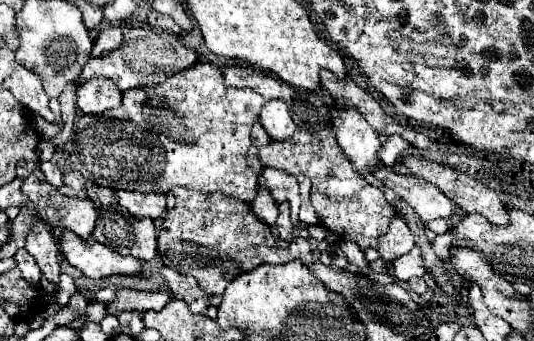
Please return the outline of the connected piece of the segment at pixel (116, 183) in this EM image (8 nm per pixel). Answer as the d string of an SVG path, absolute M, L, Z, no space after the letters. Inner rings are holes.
M199 61L195 63L193 67L189 69L183 69L171 77L167 77L165 83L159 83L159 85L153 85L153 87L137 87L137 89L129 89L123 93L123 105L117 107L117 109L109 109L101 115L81 115L77 121L75 121L75 127L73 127L73 133L69 137L69 141L65 143L65 151L69 153L69 163L75 171L85 171L81 175L85 175L87 179L91 179L93 183L97 185L103 185L103 187L111 187L111 189L129 189L129 191L153 191L153 193L167 193L171 187L189 187L189 189L195 189L195 191L221 191L229 197L235 197L239 201L245 201L245 203L251 203L257 195L257 189L259 189L259 183L257 183L257 175L253 173L253 169L249 167L247 163L247 151L251 147L251 127L253 127L253 121L259 117L259 111L263 107L265 99L255 93L255 91L249 91L249 89L233 89L233 87L225 87L223 83L223 73L217 65L209 63L209 61Z

